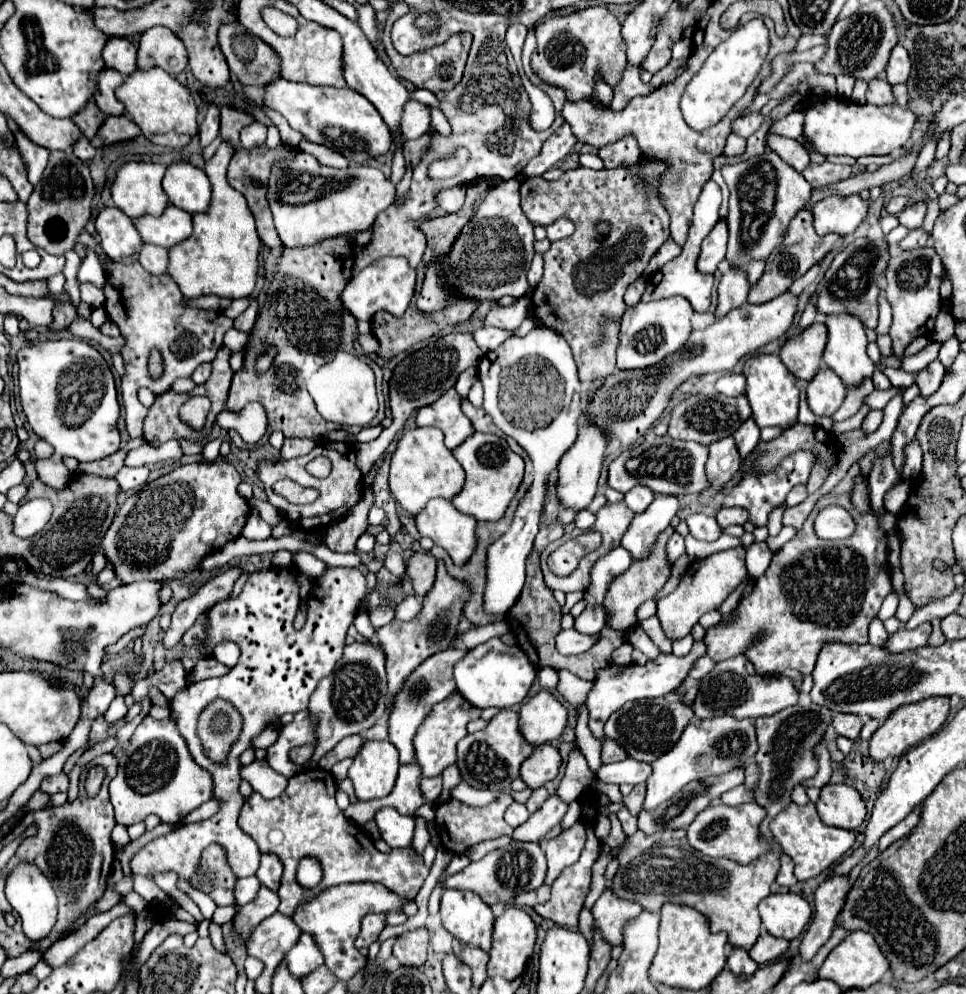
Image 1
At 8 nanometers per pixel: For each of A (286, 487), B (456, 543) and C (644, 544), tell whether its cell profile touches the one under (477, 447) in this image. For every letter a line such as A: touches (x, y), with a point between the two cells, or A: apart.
A: apart
B: touches (462, 511)
C: apart

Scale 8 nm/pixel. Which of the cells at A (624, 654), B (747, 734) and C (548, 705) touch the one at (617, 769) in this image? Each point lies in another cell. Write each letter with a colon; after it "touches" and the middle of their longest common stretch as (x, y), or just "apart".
A: apart
B: touches (650, 774)
C: apart

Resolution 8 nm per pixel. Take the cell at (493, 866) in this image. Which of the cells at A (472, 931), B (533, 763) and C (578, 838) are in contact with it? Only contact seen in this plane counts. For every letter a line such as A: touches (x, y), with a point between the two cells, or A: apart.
A: touches (472, 893)
B: apart
C: touches (547, 865)

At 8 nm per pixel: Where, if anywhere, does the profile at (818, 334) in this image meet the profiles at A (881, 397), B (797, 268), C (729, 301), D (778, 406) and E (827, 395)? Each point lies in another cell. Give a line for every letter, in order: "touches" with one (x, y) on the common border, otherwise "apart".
A: apart
B: apart
C: apart
D: touches (786, 368)
E: touches (816, 373)

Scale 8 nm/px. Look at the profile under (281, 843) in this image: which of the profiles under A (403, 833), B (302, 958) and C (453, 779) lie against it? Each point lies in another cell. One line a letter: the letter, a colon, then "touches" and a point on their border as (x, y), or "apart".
A: touches (401, 847)
B: apart
C: apart

